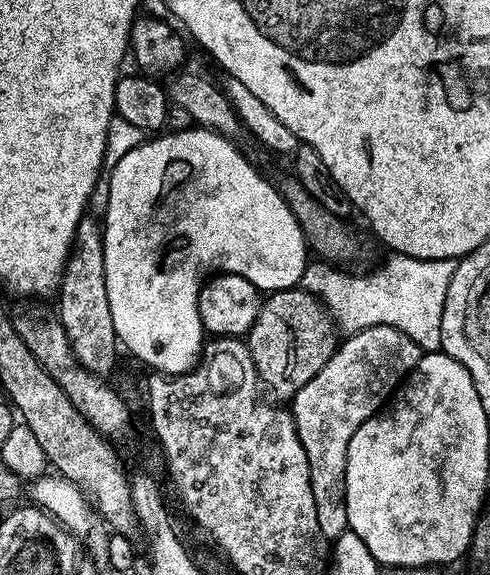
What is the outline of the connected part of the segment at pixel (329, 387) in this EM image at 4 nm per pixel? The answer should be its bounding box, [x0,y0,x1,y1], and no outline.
[293,327,424,540]

